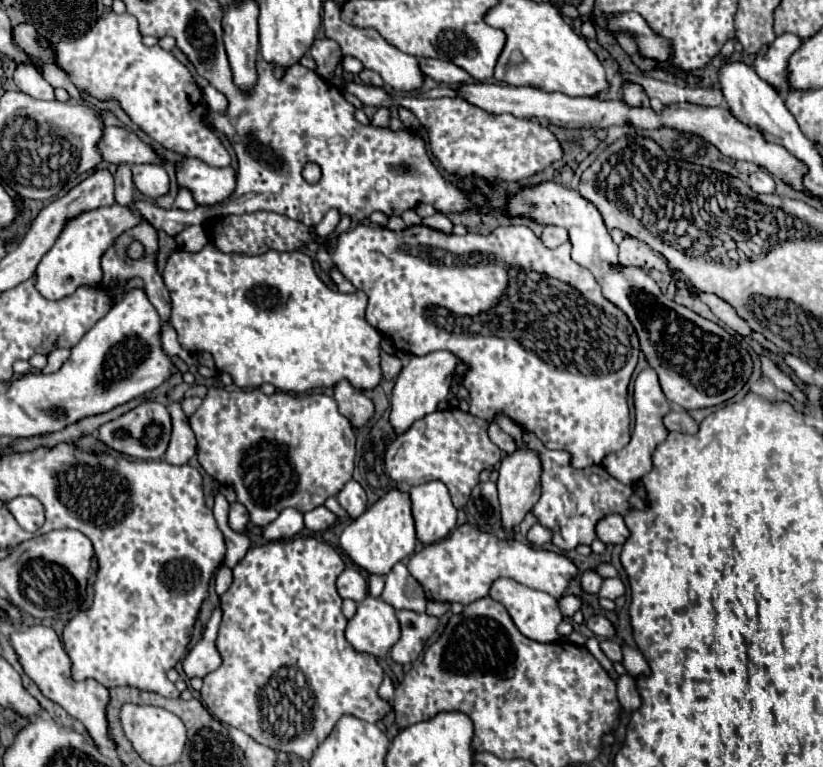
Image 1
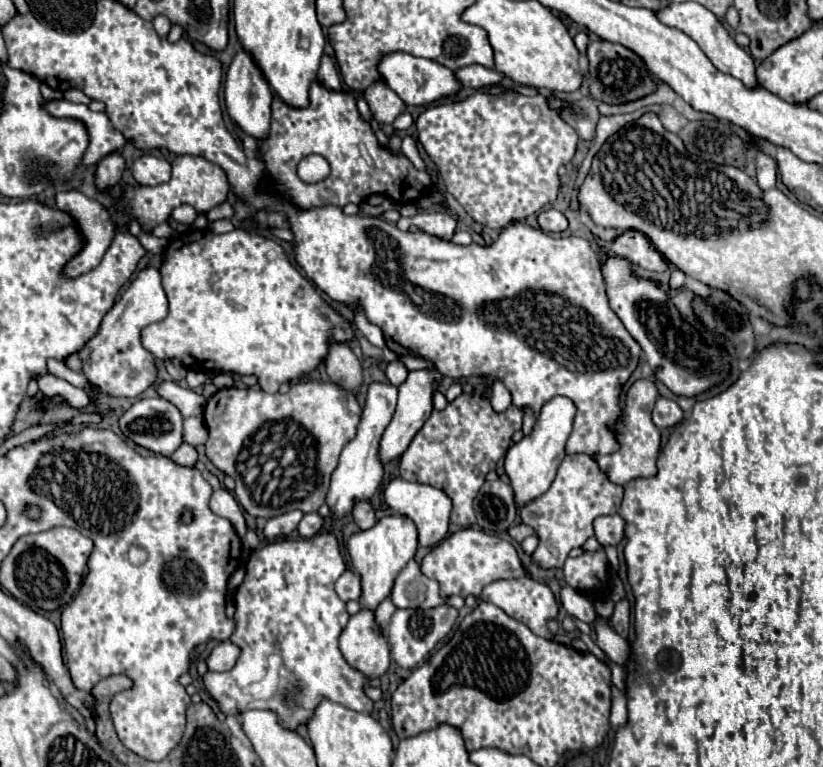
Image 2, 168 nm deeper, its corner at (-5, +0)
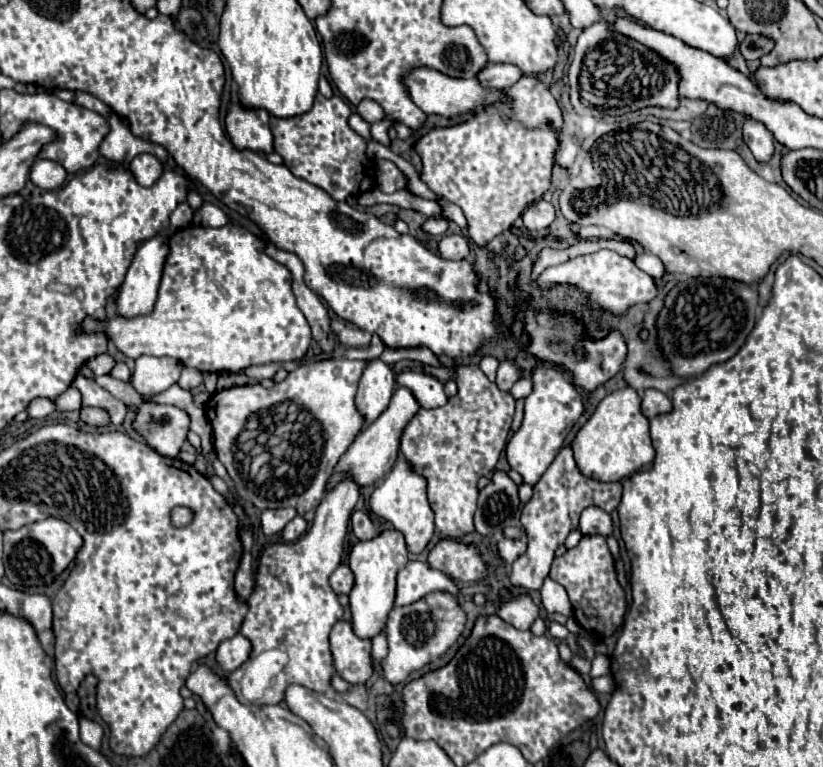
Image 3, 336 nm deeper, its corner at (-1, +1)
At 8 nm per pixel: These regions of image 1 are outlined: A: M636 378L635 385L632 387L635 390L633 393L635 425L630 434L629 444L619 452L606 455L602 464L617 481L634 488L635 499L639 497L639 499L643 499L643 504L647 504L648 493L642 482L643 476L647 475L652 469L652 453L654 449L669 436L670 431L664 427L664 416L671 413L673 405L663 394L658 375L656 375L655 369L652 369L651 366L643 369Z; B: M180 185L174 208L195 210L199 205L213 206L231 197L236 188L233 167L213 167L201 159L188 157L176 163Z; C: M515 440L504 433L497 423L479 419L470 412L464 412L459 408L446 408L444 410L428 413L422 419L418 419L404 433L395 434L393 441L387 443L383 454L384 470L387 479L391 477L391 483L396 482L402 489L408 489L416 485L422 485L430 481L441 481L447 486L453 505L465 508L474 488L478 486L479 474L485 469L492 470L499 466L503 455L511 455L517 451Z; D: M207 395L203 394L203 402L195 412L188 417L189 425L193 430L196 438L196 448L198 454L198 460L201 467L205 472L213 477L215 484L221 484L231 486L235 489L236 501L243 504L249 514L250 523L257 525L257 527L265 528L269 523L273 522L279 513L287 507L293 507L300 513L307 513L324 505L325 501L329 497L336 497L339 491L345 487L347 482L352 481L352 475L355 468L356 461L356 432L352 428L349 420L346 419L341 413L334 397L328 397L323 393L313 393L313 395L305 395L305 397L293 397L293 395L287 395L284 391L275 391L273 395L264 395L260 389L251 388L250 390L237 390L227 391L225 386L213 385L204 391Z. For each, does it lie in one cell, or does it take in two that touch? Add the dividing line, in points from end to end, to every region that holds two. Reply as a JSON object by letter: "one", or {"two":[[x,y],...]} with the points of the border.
{"A":"one","B":{"two":[[180,186],[184,186],[190,191],[197,206]]},"C":{"two":[[489,423],[487,426],[487,436],[503,454]]},"D":"one"}

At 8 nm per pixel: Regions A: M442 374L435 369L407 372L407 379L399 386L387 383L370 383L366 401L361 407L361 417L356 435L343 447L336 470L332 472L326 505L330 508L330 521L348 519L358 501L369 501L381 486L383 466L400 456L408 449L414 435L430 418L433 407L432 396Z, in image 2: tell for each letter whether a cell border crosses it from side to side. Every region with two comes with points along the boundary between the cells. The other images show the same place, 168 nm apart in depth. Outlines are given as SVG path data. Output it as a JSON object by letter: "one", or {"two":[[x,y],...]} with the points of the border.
{"A":{"two":[[397,386],[394,411],[383,430],[378,444],[377,454],[382,466]]}}

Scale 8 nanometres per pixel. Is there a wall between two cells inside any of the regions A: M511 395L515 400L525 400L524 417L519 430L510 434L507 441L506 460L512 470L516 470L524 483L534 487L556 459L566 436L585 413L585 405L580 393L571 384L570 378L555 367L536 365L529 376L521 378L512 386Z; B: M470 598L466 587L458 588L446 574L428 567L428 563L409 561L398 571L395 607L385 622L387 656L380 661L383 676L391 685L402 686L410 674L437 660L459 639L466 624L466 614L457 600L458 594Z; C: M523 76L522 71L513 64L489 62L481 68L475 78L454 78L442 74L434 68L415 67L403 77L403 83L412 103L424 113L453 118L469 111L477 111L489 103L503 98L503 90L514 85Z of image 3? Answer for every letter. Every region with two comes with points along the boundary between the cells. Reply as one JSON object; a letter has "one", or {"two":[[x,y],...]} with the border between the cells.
{"A":{"two":[[529,374],[532,389],[525,399]]},"B":{"two":[[456,597],[449,592],[435,591],[420,597],[412,603],[395,607]]},"C":{"two":[[475,76],[484,87],[502,90]]}}

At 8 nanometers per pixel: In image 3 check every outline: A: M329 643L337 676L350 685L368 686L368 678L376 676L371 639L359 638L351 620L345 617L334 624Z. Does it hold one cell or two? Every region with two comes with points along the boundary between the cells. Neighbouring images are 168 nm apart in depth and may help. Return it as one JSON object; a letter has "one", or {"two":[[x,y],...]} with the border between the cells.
{"A":"one"}

